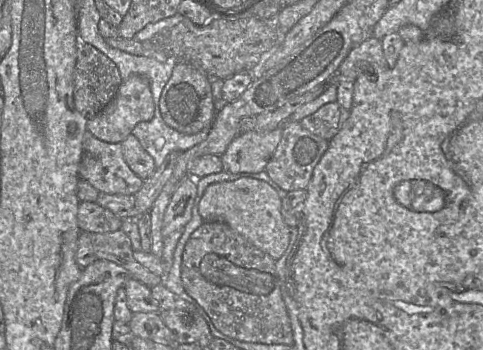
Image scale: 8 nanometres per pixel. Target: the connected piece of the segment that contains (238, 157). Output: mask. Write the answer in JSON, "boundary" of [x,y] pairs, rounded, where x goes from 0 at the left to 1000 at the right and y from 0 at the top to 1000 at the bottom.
{"boundary":[[[578,360],[557,377],[495,383],[458,443],[462,489],[482,497],[547,489],[582,400],[584,377],[586,360]]]}

